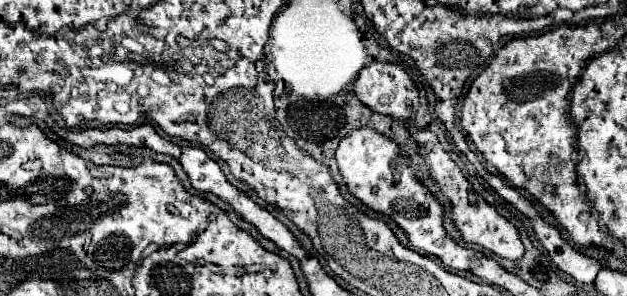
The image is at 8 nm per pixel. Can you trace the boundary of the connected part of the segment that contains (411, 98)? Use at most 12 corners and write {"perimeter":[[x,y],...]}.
{"perimeter":[[373,62],[355,96],[373,112],[407,122],[419,108],[409,74]]}

